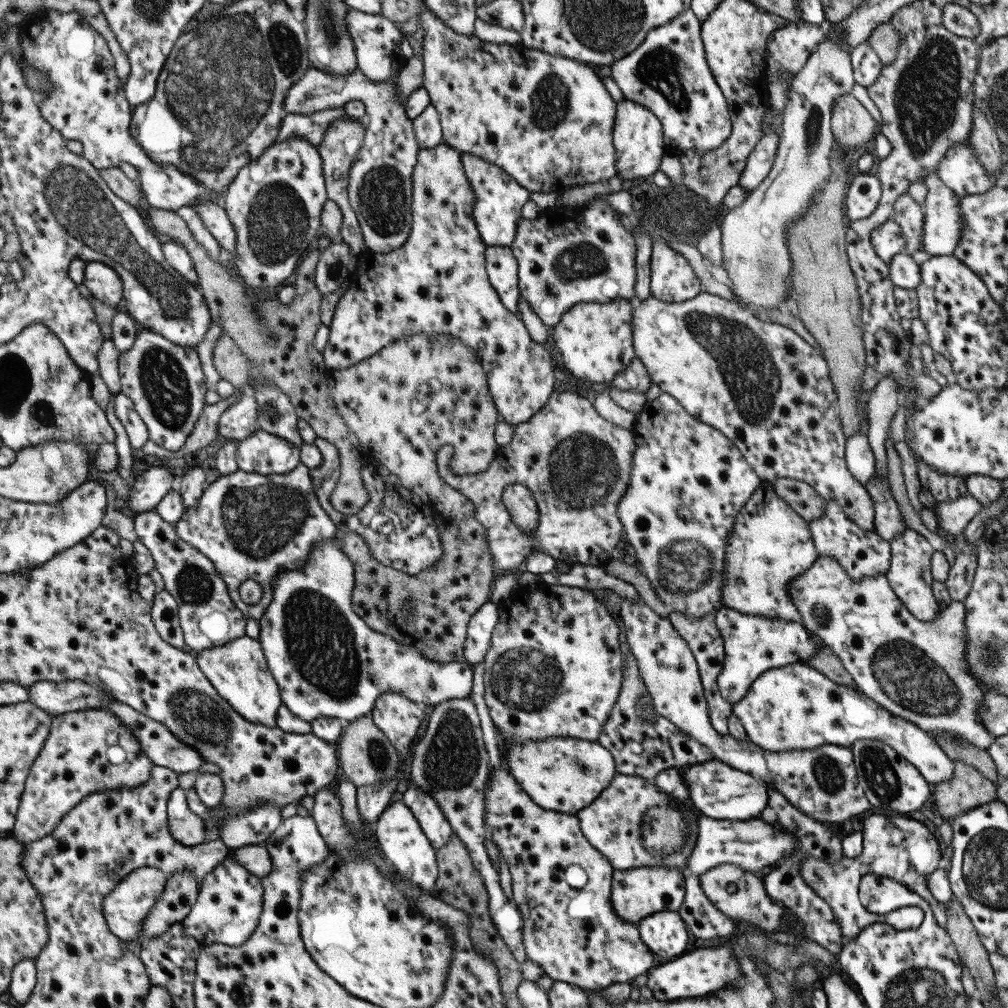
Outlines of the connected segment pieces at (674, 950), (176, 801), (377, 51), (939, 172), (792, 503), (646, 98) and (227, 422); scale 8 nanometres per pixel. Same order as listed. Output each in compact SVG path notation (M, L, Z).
M670 910L654 912L642 918L636 927L641 942L665 961L681 955L689 940L683 920Z
M179 787L169 793L166 817L169 834L175 843L192 847L205 842L202 820L188 809L184 791Z
M349 8L345 14L345 29L351 35L357 69L367 80L371 80L375 84L387 82L404 66L405 59L399 48L401 38L404 36L395 23L378 14L364 14Z
M969 140L951 147L939 161L935 174L957 196L981 194L994 185L1002 166L996 172L984 172L973 154Z
M791 478L772 479L770 485L775 495L785 501L793 513L806 522L817 520L825 512L825 500L821 499L811 486Z
M690 9L683 10L663 26L649 30L636 50L611 61L611 66L608 67L611 81L621 91L623 98L639 103L658 118L665 155L678 157L683 151L691 149L711 152L730 136L731 121L726 110L726 100L707 67L700 38L700 23Z
M250 391L244 392L237 402L229 405L219 416L217 436L240 441L258 428L255 399Z

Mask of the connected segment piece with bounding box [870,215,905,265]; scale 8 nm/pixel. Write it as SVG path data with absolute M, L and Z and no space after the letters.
M892 215L881 226L871 231L870 243L875 254L887 265L892 256L903 252L905 239L900 235L900 228L892 219Z

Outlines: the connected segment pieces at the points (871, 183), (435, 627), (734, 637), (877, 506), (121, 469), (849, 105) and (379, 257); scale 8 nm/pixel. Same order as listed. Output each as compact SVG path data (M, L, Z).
M859 173L847 186L844 198L845 216L849 221L867 218L881 196L879 179L869 173Z
M439 513L433 522L440 534L441 557L430 568L414 576L377 563L371 558L367 545L358 534L338 533L341 550L354 568L354 588L350 596L351 608L369 629L390 636L403 646L417 649L429 660L440 663L461 662L464 660L463 645L467 624L475 611L488 600L489 586L495 577L494 566L487 550L486 530L477 520L474 520L474 517L455 519L455 517L443 517Z
M721 606L714 611L714 624L724 648L724 659L716 676L716 685L721 698L730 705L743 698L751 682L765 670L795 662L805 664L818 648L815 638L809 636L797 622L739 614L738 610Z
M872 474L867 480L865 491L871 498L874 510L873 531L885 542L889 542L899 531L907 528L894 502L886 474Z
M110 394L105 408L105 419L109 422L111 429L113 429L114 438L113 445L116 449L117 455L117 467L116 471L125 482L126 486L129 488L131 484L135 482L132 470L132 465L134 464L134 459L131 454L133 450L129 444L125 429L122 424L115 418L115 414L113 414L113 397L114 394Z
M847 93L834 100L830 129L840 148L860 147L875 136L877 127L871 115L853 95Z
M445 143L427 149L420 149L417 152L416 161L411 171L411 182L410 207L412 223L407 238L399 248L390 250L385 254L365 253L358 258L355 267L357 277L356 280L351 282L351 284L355 284L355 288L353 288L353 290L348 289L347 284L345 284L345 293L337 300L332 319L328 325L326 347L321 352L325 366L329 369L347 368L362 360L369 359L370 356L377 354L382 348L385 348L387 344L390 344L390 342L405 338L406 336L410 336L410 334L426 334L426 336L431 337L431 340L436 334L450 334L458 338L467 348L470 348L476 354L476 359L483 369L487 388L500 420L511 425L525 422L528 418L531 418L532 414L535 414L539 410L540 406L543 406L545 402L547 402L553 388L553 367L549 363L549 354L545 351L545 345L531 340L530 334L527 332L520 318L515 313L508 311L506 306L503 306L495 289L493 289L488 282L484 257L486 244L482 241L481 235L475 226L474 218L472 217L476 196L464 173L460 154L455 149L447 147Z

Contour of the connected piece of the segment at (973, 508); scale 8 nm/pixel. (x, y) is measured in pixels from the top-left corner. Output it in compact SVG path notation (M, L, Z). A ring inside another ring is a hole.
M966 493L953 501L934 504L931 510L935 520L937 520L937 526L941 530L952 534L955 538L955 536L962 533L970 520L978 514L979 509L981 509L979 502Z

